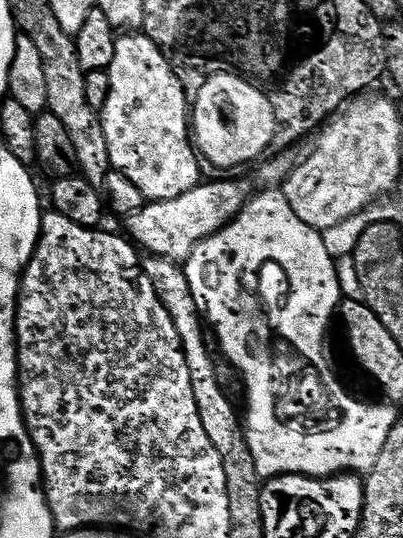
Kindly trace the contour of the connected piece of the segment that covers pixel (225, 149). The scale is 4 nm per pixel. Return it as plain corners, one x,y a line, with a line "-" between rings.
215,74
195,96
191,124
195,142
202,157
217,168
235,168
266,155
265,150
272,147
278,130
276,113
269,103
268,96
253,82
235,74

